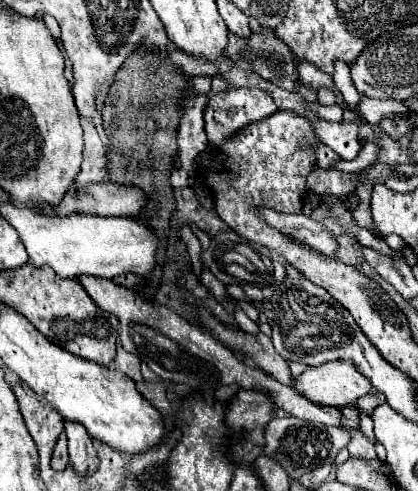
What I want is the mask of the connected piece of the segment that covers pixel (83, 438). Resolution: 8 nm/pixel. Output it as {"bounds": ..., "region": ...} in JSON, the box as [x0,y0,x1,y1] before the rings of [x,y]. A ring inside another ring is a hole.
{"bounds":[63,419,99,475],"region":[[[65,419],[63,423],[65,423],[65,435],[69,439],[69,457],[71,457],[73,469],[83,475],[93,473],[99,461],[97,461],[97,453],[93,449],[89,433],[80,423],[69,421],[69,419]]]}

